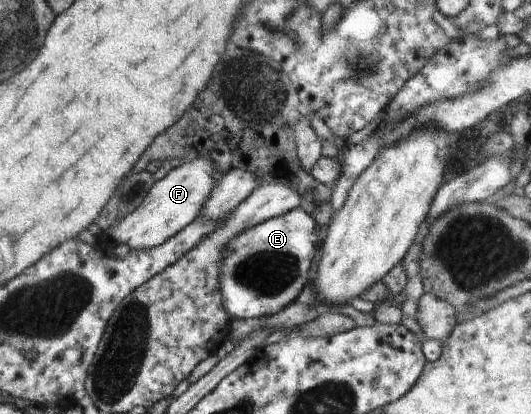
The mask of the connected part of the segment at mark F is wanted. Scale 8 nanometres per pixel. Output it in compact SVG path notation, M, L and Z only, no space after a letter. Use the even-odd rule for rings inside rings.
M195 158L177 168L168 168L167 175L154 183L143 202L132 213L123 217L117 226L107 230L107 233L117 244L121 243L135 250L158 247L201 214L211 191L214 191L215 183L220 180L221 172L213 169L209 159Z

